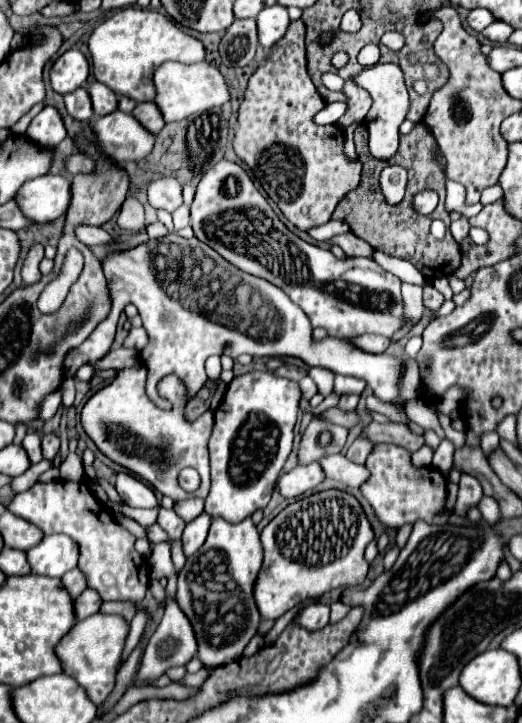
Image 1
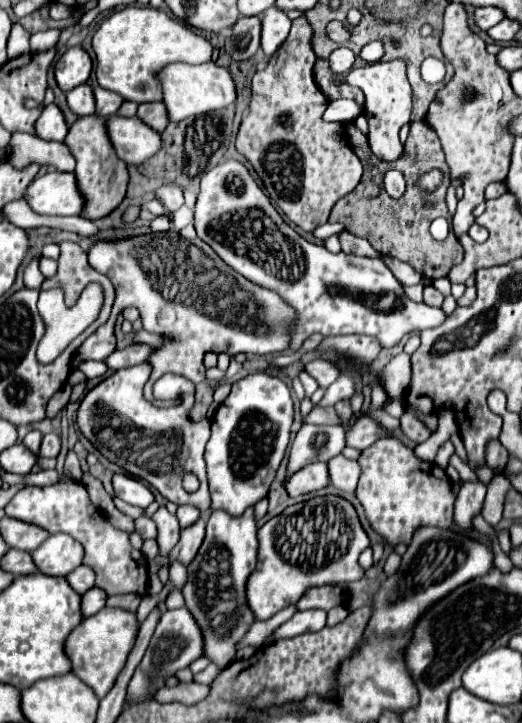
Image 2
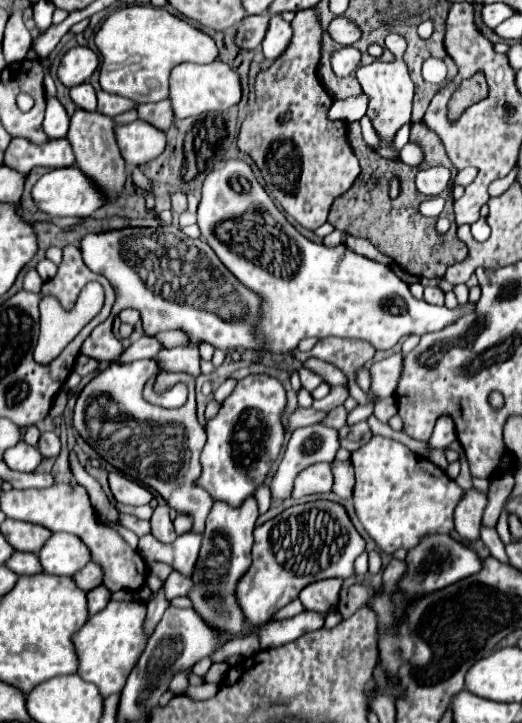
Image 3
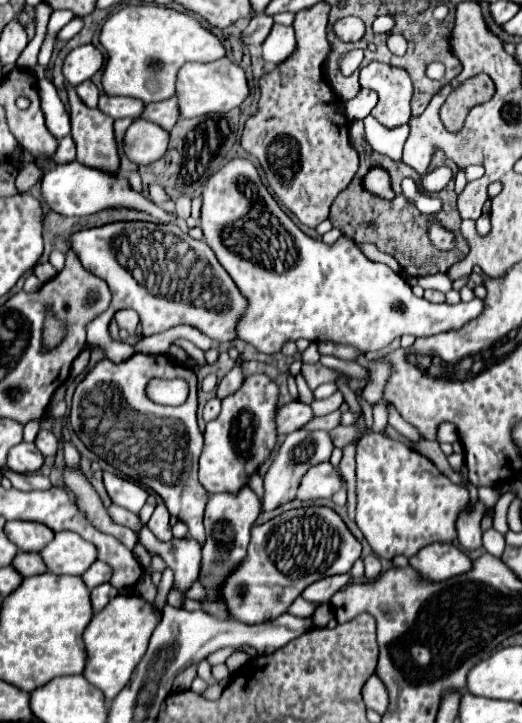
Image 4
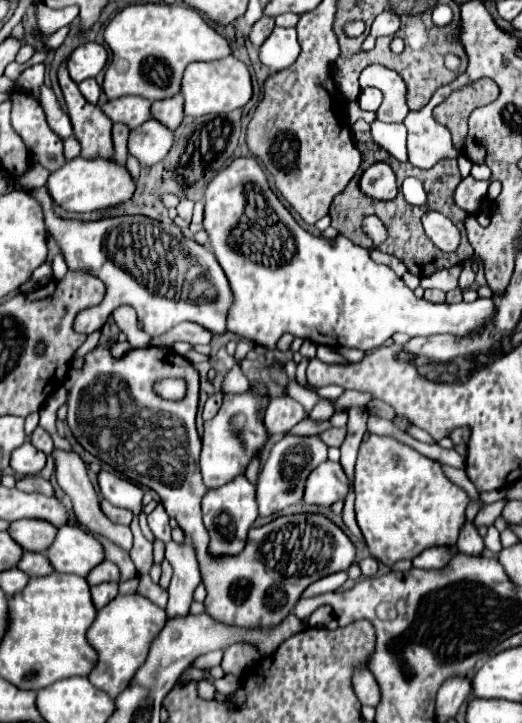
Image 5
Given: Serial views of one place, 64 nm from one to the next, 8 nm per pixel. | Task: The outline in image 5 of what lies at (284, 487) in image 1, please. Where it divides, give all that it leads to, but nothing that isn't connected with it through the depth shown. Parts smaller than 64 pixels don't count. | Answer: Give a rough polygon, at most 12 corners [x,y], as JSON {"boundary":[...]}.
{"boundary":[[326,460],[306,482],[304,502],[332,506],[350,494],[350,478]]}

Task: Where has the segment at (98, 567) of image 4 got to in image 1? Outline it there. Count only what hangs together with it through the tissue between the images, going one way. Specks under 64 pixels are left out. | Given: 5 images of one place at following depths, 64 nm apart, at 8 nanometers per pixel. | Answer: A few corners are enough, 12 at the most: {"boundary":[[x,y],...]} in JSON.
{"boundary":[[80,568],[62,576],[64,588],[74,598],[88,588]]}

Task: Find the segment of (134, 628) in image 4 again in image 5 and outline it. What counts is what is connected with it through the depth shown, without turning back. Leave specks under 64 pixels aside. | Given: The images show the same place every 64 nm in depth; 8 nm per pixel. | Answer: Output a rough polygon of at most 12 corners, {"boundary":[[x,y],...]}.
{"boundary":[[142,594],[98,610],[88,680],[116,698],[144,664],[166,612]]}

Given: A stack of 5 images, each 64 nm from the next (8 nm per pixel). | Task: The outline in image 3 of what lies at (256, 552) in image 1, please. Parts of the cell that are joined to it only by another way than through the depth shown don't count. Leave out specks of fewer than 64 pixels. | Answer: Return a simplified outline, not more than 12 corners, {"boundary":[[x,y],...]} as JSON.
{"boundary":[[216,500],[188,598],[214,628],[240,632],[236,580],[252,562],[258,504]]}

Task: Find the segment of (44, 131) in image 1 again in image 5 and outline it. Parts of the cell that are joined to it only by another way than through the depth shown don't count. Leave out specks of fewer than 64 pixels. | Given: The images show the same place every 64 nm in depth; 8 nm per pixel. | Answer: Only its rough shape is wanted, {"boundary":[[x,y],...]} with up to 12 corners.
{"boundary":[[42,86],[42,108],[58,136],[74,134],[52,88]]}

